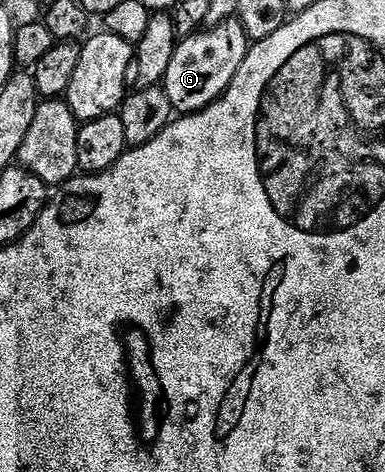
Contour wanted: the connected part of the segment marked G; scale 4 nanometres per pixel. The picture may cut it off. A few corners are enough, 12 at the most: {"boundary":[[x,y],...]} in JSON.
{"boundary":[[228,25],[174,45],[170,111],[199,112],[231,84],[247,46]]}

